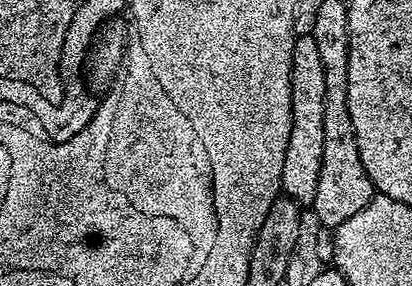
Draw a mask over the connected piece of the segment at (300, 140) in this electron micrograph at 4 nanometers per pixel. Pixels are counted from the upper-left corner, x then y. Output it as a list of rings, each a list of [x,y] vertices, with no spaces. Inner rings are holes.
[[[313,35],[295,36],[294,46],[292,47],[292,71],[290,72],[290,86],[292,87],[292,127],[288,135],[288,147],[284,151],[284,171],[282,172],[281,192],[298,202],[303,207],[313,206],[316,199],[316,183],[320,183],[320,163],[324,159],[324,91],[328,91],[327,85],[324,84],[324,63],[320,60],[320,51],[316,47],[316,39]]]

